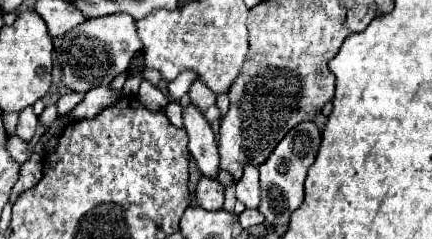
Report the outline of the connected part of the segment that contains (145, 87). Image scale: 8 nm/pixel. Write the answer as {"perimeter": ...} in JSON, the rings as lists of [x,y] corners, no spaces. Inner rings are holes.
{"perimeter":[[[143,81],[143,83],[141,83],[137,97],[139,97],[139,101],[141,101],[147,109],[151,109],[151,111],[161,111],[161,109],[165,109],[165,105],[169,103],[169,97],[167,97],[165,93],[161,93],[159,87],[151,85],[149,81]]]}

